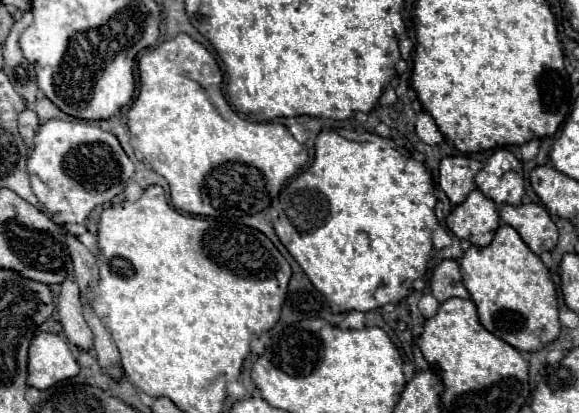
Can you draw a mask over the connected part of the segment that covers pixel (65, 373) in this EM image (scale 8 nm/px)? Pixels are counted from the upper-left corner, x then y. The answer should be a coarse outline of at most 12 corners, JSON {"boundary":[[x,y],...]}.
{"boundary":[[34,336],[28,386],[74,378],[78,362],[62,336]]}

